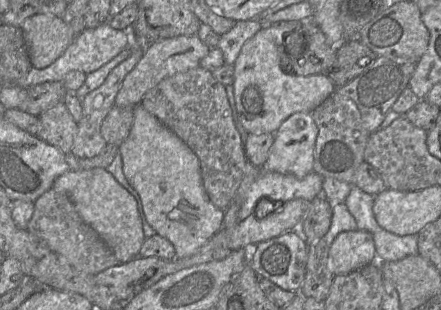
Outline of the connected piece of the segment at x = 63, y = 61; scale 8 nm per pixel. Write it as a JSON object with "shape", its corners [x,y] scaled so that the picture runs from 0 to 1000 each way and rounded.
{"shape":[[[243,71],[218,90],[193,94],[184,110],[170,116],[166,135],[116,210],[98,223],[73,216],[61,245],[41,265],[39,277],[68,284],[111,261],[145,261],[150,239],[163,226],[186,229],[193,239],[218,229],[277,161],[295,152],[297,110],[286,97],[254,90]]]}

